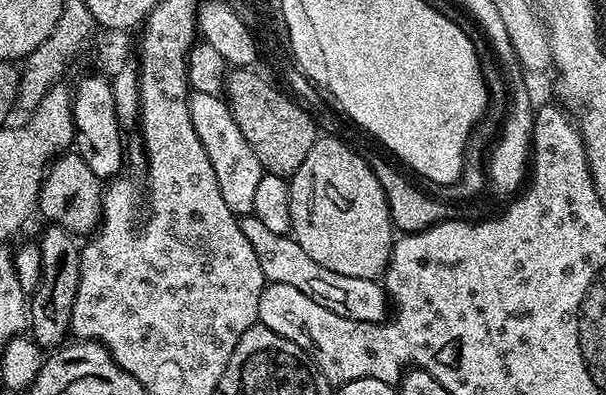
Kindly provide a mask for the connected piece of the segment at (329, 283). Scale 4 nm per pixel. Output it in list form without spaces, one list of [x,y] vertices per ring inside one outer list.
[[[255,216],[240,218],[242,233],[250,240],[250,248],[254,248],[254,256],[258,256],[258,264],[262,268],[268,282],[290,284],[290,288],[298,288],[298,292],[310,296],[314,304],[322,304],[322,308],[330,308],[330,312],[338,312],[338,316],[346,316],[359,322],[383,322],[390,314],[390,294],[383,290],[374,278],[358,276],[338,276],[338,272],[330,272],[330,268],[322,268],[315,260],[310,260],[306,252],[302,252],[302,244],[288,234],[270,232]]]

